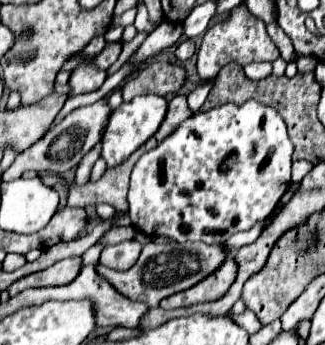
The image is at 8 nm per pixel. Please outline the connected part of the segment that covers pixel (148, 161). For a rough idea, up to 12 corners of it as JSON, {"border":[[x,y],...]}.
{"border":[[271,106],[193,114],[133,166],[147,236],[225,242],[275,210]]}

